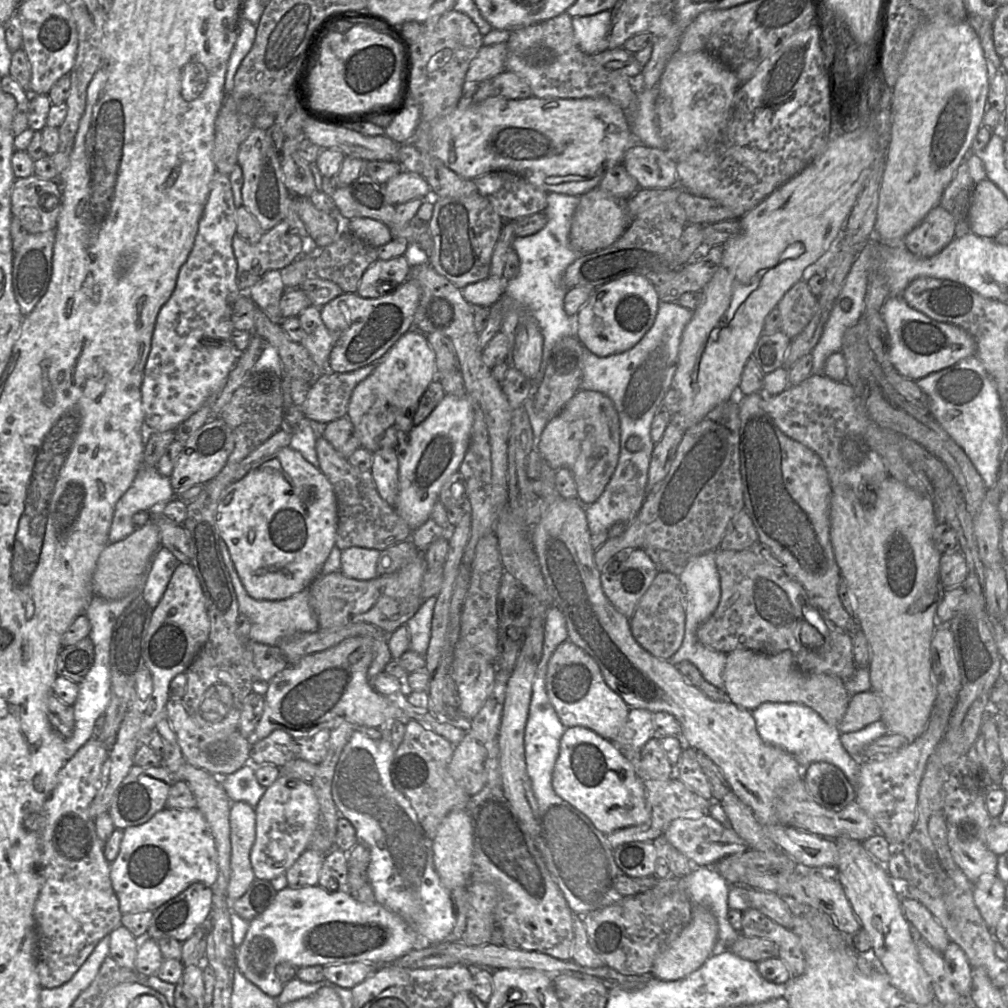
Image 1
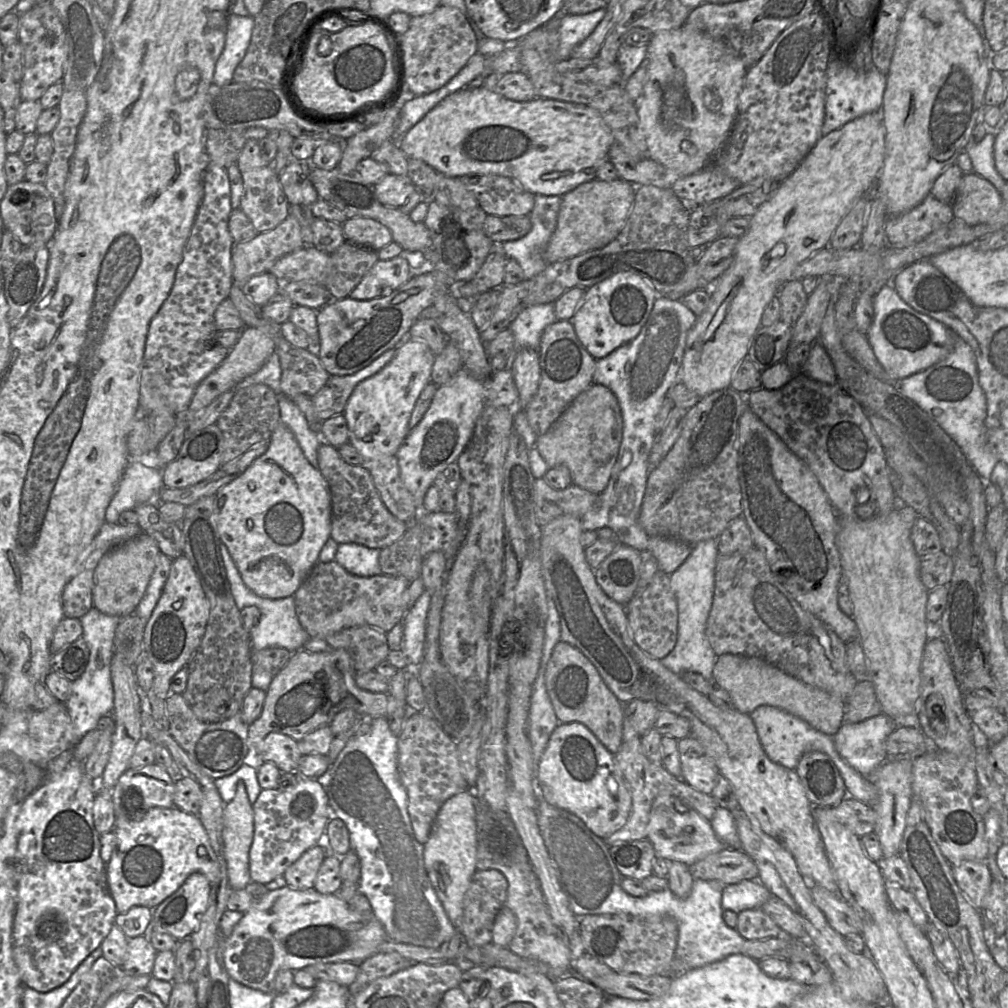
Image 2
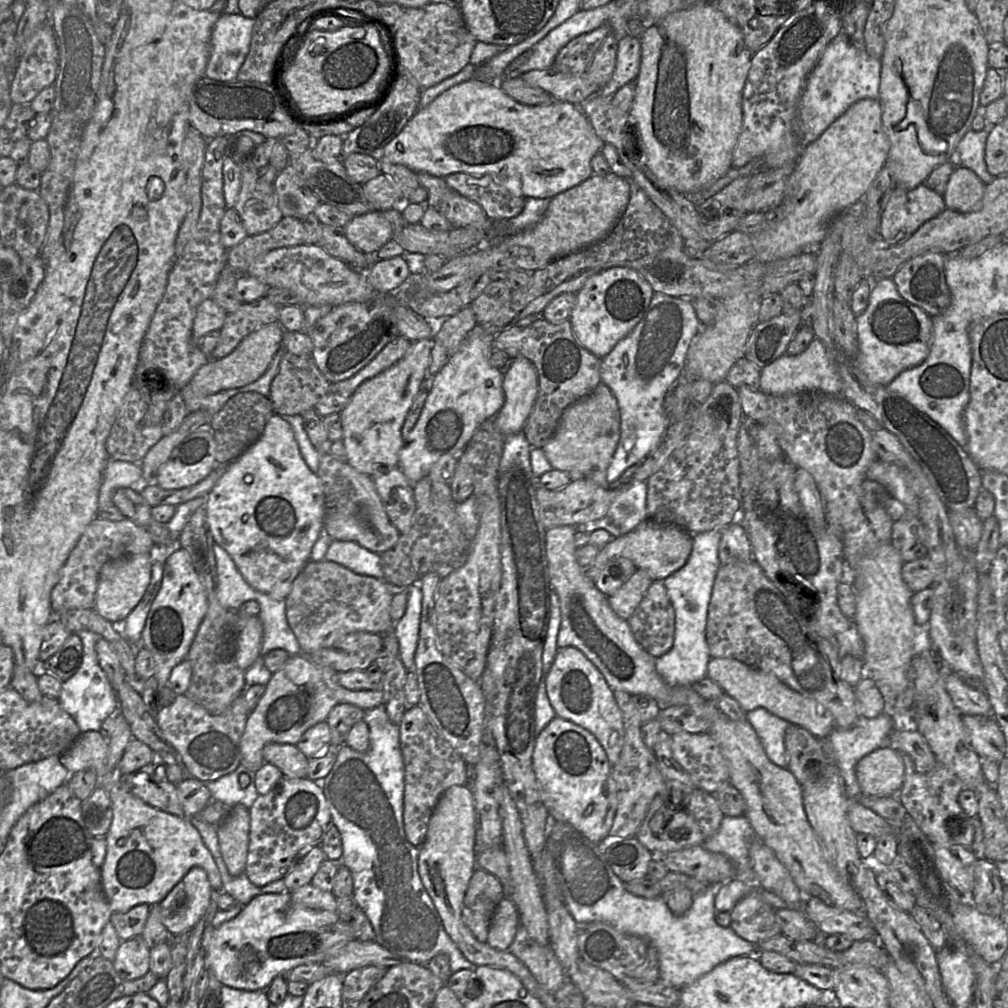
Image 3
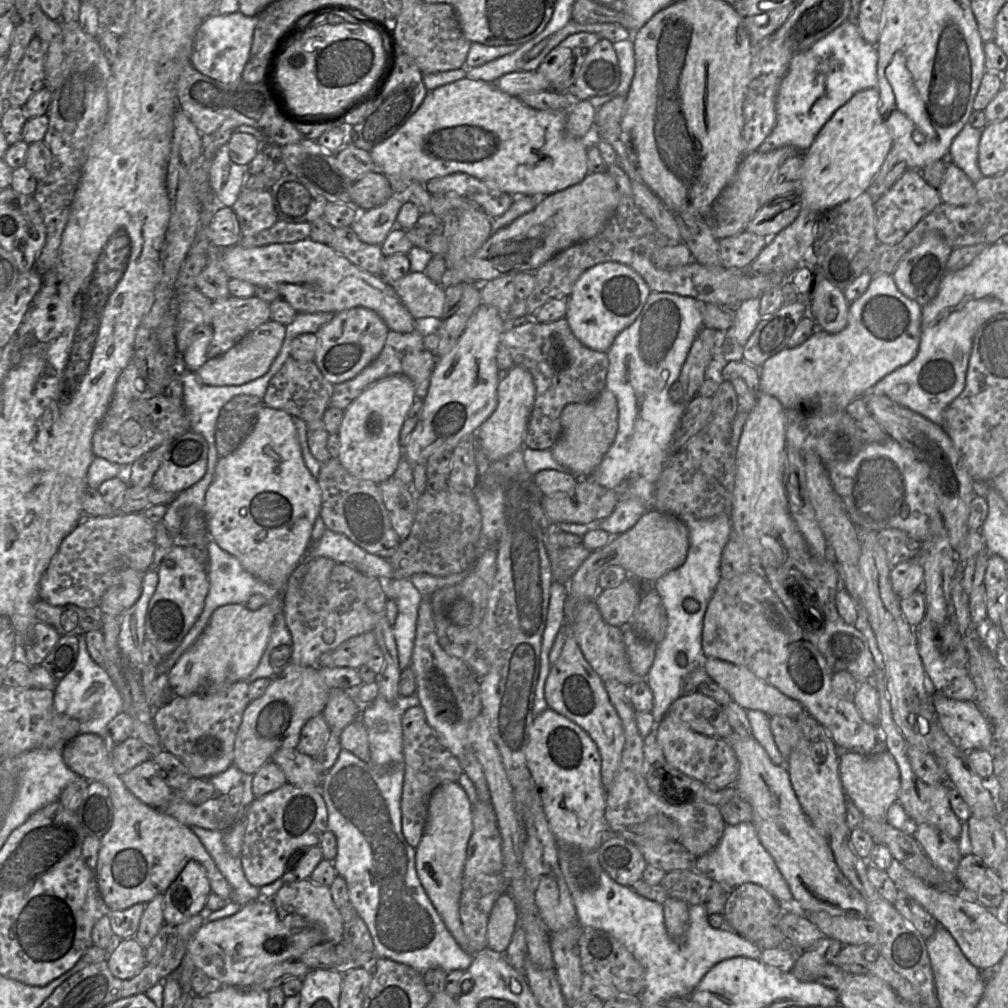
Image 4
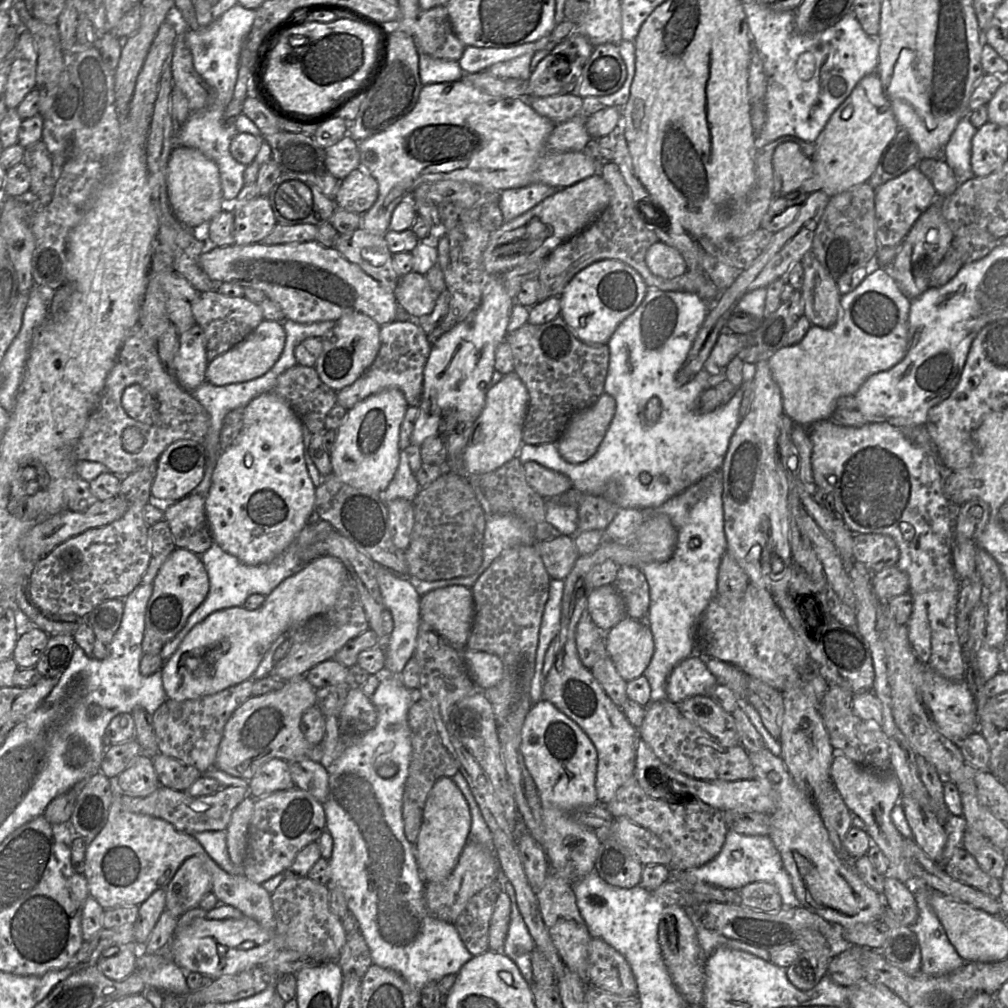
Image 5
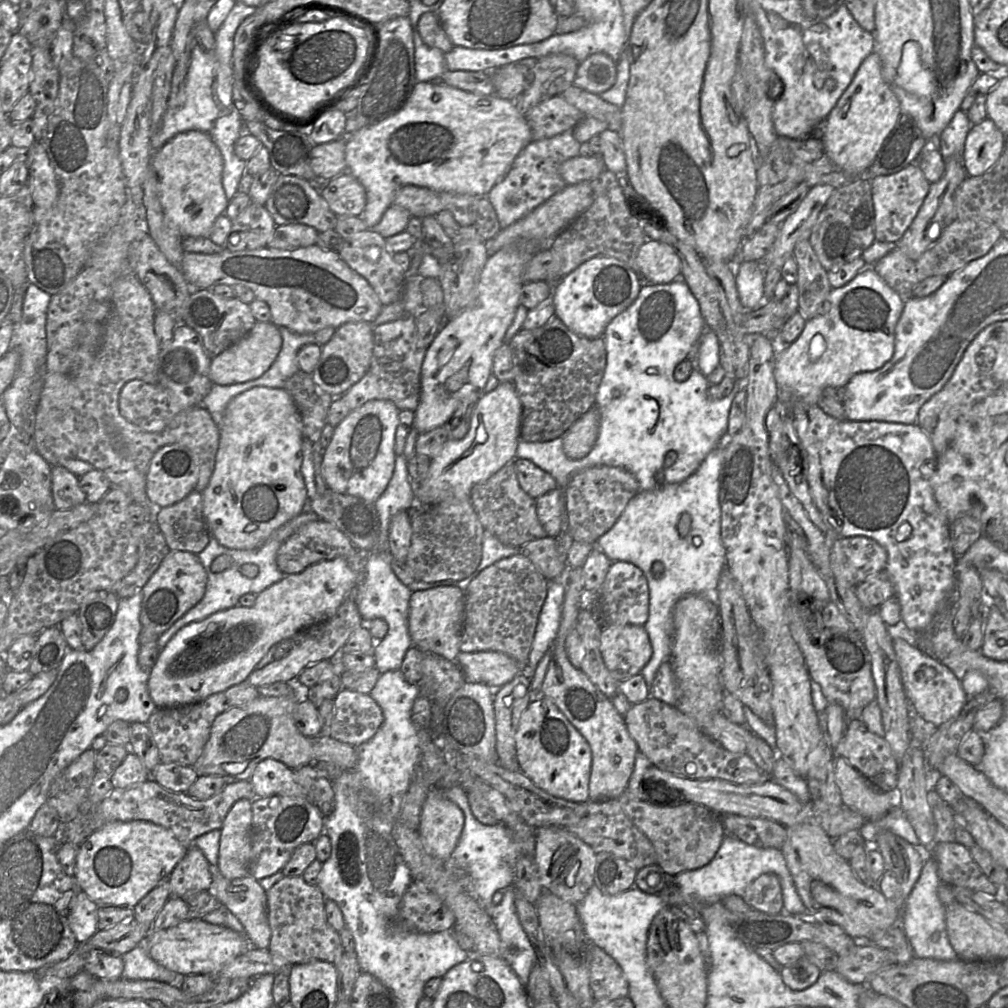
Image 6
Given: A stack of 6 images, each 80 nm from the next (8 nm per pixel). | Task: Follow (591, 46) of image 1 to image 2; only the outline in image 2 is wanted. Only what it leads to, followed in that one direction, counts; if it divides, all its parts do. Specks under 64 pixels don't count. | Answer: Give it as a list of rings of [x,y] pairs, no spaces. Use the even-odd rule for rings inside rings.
[[[600,8],[587,14],[567,14],[559,16],[559,48],[557,61],[568,60],[573,49],[584,41],[606,15],[606,8]]]

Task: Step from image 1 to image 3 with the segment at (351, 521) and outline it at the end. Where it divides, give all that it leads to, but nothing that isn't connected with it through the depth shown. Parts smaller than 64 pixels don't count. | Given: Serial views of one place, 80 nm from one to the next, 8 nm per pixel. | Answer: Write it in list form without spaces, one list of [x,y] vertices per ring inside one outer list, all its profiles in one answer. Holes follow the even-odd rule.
[[[321,451],[317,470],[324,492],[324,527],[332,539],[353,541],[375,552],[383,553],[398,541],[400,532],[389,520],[372,477]]]

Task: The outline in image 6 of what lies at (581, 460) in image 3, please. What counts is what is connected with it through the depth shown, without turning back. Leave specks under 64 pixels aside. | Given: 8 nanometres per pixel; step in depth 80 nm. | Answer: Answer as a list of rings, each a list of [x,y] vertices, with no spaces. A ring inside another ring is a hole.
[[[594,406],[563,434],[563,451],[565,455],[572,460],[582,459],[587,456],[597,440],[599,427],[600,412]]]

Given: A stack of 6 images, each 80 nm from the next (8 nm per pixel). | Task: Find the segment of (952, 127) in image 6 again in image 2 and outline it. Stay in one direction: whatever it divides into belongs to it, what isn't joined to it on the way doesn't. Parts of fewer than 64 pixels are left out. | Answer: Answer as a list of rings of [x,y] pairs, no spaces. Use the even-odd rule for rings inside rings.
[[[987,126],[986,136],[974,145],[967,145],[964,152],[971,159],[974,173],[988,180],[1001,192],[1007,181],[1001,177],[995,167],[993,148],[995,135],[991,134],[991,127]]]

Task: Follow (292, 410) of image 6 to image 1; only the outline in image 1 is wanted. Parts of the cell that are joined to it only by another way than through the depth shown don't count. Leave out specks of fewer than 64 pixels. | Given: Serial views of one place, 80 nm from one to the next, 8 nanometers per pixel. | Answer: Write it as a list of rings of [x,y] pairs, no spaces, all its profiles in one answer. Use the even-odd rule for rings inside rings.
[[[290,446],[262,458],[242,478],[226,487],[216,511],[218,533],[228,546],[240,580],[247,593],[260,600],[286,599],[308,589],[336,546],[337,523],[332,484],[318,467]]]

